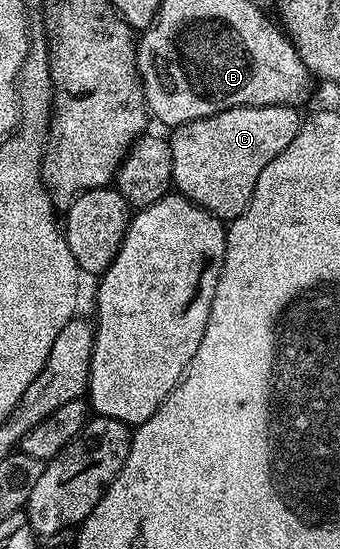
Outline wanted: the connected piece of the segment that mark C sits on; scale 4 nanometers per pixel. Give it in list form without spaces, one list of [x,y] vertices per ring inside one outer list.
[[[240,105],[176,126],[170,132],[173,134],[167,137],[171,151],[172,188],[221,221],[228,223],[235,220],[243,215],[243,211],[247,211],[247,203],[251,203],[255,183],[259,183],[263,167],[267,167],[275,155],[287,151],[289,144],[297,140],[303,124],[303,117],[297,113],[300,112],[291,105]]]

